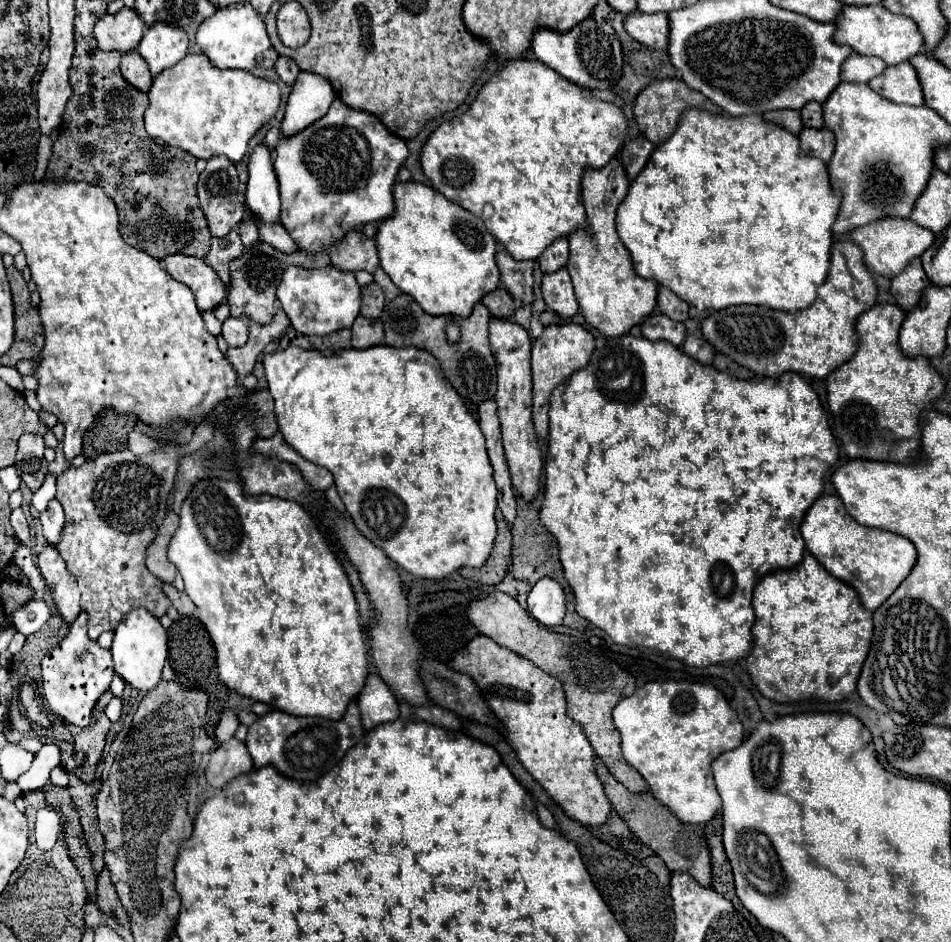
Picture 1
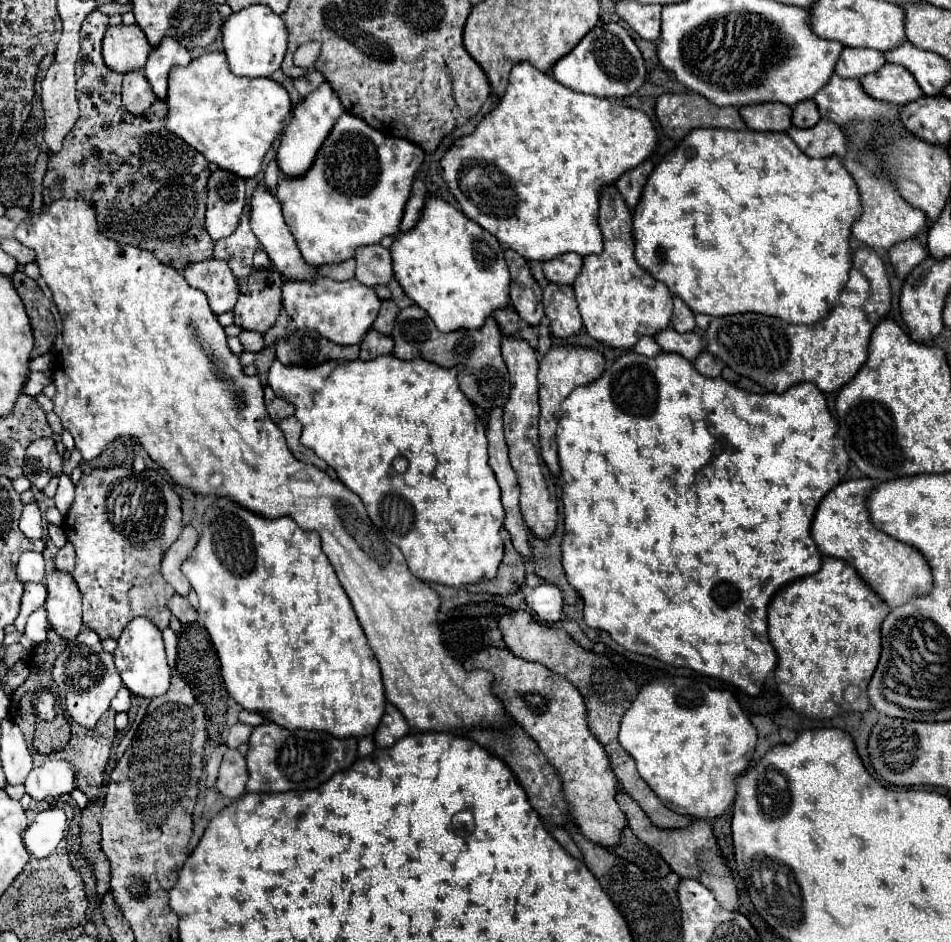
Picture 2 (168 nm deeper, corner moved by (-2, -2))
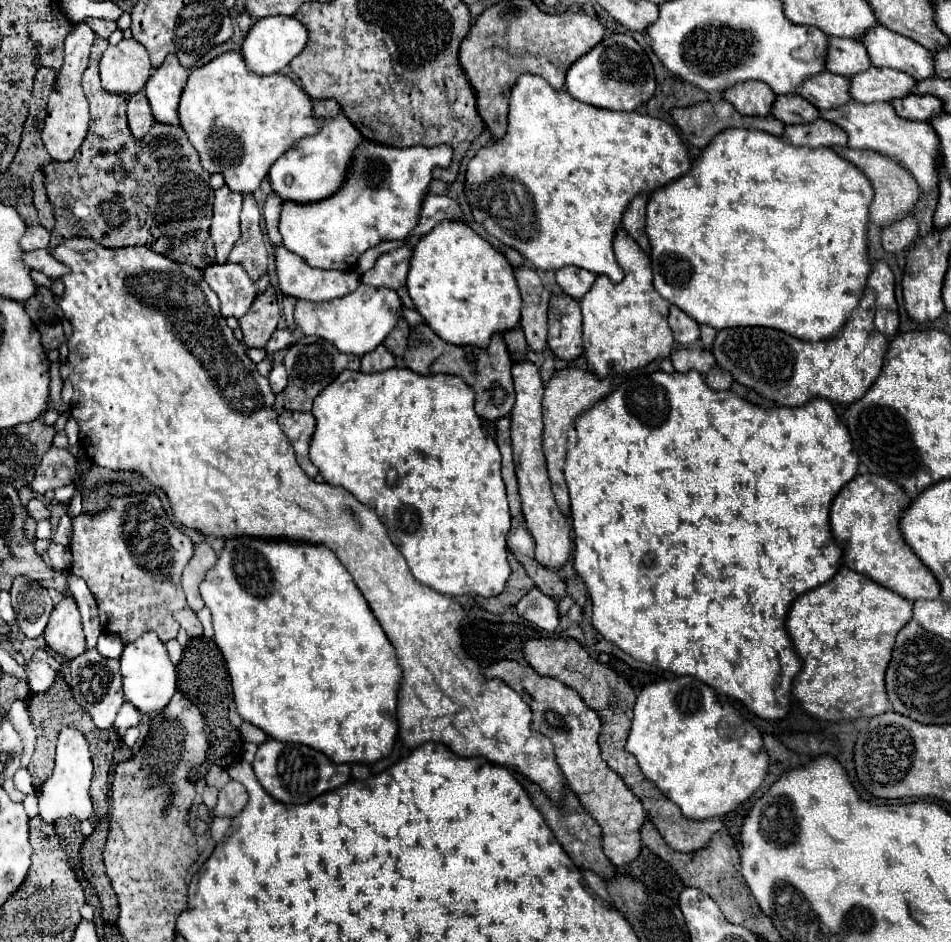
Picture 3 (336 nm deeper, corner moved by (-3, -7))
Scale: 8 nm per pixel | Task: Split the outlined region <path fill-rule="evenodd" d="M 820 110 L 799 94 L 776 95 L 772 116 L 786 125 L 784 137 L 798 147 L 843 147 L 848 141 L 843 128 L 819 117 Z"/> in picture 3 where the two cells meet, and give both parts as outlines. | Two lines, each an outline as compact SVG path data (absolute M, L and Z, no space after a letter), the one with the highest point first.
M799 94L776 95L773 102L772 116L783 124L807 124L819 117L820 110Z
M820 117L807 124L786 125L784 137L795 146L808 148L843 147L848 141L843 128Z

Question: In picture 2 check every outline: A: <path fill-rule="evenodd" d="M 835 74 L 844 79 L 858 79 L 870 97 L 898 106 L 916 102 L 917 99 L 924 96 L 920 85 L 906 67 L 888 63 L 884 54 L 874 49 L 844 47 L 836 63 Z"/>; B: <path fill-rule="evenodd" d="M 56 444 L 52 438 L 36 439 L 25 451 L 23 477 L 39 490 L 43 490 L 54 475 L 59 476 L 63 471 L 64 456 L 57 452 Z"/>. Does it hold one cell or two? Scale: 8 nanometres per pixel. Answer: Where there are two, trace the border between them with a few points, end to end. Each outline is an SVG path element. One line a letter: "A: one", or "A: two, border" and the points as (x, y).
A: two, border (887, 62), (876, 72), (864, 74), (859, 80)
B: one

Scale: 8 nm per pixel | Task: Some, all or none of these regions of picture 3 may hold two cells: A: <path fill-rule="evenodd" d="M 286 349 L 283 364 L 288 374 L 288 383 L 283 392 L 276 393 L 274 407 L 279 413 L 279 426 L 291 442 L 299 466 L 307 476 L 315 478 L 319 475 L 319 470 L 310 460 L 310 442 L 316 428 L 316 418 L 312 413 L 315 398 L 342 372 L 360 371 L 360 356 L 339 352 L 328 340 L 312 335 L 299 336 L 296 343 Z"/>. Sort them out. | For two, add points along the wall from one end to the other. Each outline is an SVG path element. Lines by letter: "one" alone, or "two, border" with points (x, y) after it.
A: two, border (311, 412), (285, 409), (279, 414)

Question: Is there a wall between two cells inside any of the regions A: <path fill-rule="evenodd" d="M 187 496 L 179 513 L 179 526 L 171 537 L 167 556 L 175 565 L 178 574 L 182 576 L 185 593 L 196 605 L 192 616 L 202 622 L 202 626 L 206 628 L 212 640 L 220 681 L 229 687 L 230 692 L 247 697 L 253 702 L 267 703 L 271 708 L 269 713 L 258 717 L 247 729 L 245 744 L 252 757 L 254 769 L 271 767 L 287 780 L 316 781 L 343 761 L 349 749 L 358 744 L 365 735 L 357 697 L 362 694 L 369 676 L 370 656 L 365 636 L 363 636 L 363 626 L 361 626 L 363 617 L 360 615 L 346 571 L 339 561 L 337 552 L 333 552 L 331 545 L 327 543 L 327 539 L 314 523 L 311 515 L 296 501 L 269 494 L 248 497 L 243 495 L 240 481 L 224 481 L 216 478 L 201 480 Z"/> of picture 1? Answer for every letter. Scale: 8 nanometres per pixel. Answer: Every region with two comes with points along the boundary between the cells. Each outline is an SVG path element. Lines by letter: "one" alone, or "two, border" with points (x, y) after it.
A: two, border (356, 700), (348, 705), (338, 720), (293, 715), (279, 709), (271, 710)

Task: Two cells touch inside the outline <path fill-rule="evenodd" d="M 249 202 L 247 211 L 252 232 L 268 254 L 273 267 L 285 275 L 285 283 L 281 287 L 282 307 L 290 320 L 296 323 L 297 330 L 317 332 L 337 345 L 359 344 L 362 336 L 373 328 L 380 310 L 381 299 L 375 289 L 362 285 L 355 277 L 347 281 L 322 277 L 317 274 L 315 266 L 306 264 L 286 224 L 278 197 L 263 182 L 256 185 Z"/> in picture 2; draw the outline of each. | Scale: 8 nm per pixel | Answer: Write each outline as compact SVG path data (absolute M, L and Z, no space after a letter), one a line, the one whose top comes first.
M260 182L259 185L256 185L249 202L250 207L248 207L247 211L249 212L249 223L252 232L258 238L262 249L268 254L273 267L284 274L285 278L313 279L317 274L317 270L315 266L306 264L302 259L302 254L300 254L296 241L289 231L288 224L286 224L282 213L281 203L275 192L270 191L266 185L263 185L263 182Z
M318 274L313 279L285 278L281 287L281 300L283 311L296 323L297 330L317 332L337 345L359 344L362 336L373 328L381 306L381 299L375 289L362 285L355 277L347 281L334 281Z

